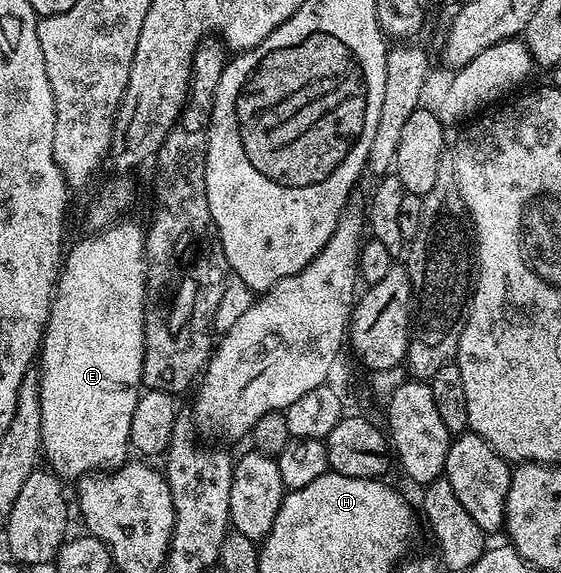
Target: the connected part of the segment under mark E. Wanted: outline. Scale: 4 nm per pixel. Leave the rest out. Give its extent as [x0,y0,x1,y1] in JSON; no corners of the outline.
[39,220,147,479]

